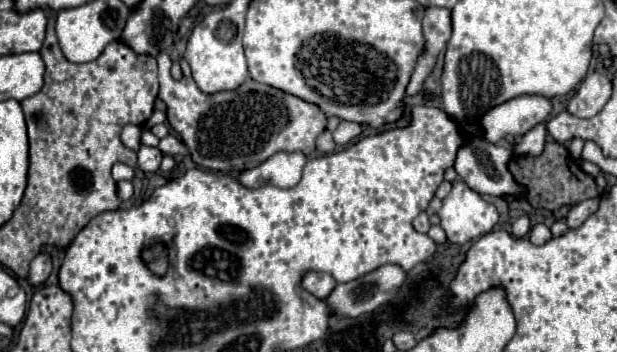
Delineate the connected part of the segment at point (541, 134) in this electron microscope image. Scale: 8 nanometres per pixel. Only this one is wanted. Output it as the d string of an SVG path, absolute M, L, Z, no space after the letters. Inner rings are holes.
M546 124L534 126L528 134L524 134L516 144L514 144L514 154L522 156L540 156L546 144Z

